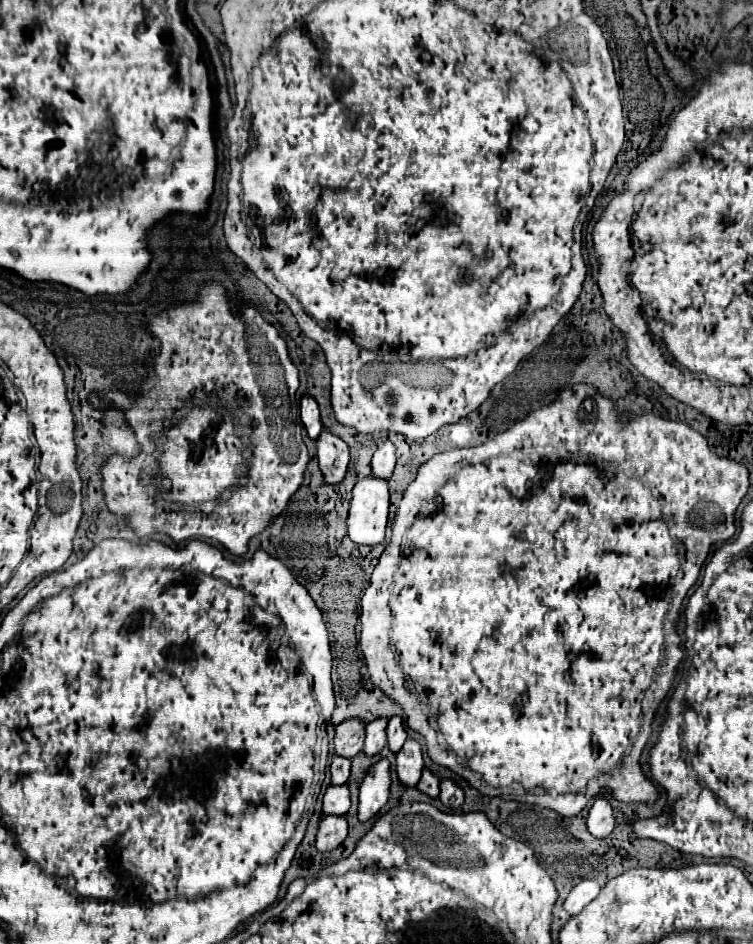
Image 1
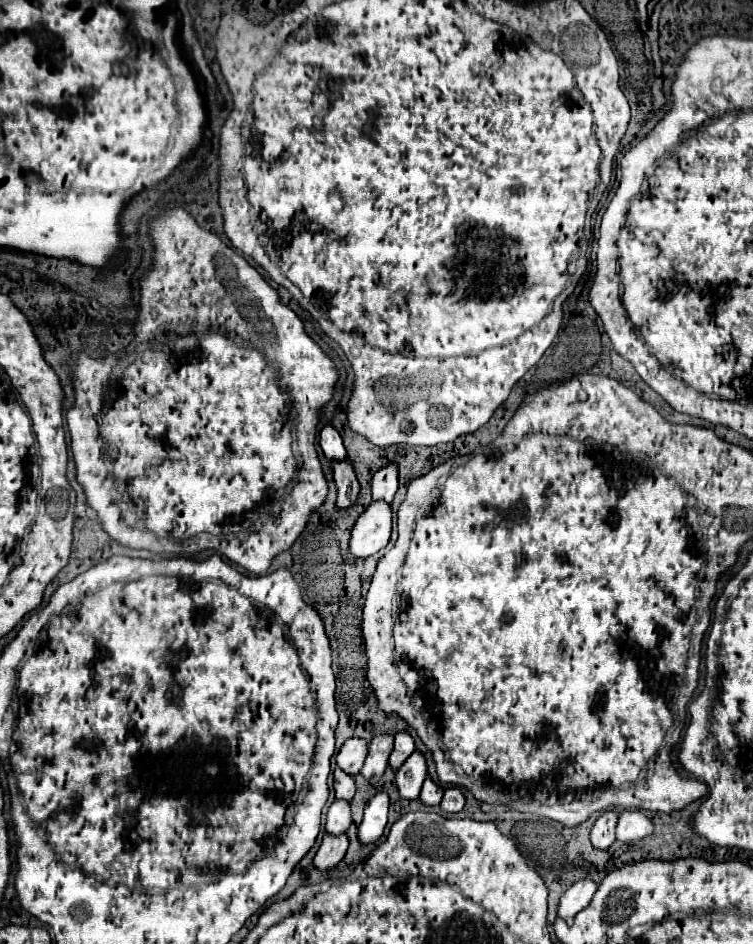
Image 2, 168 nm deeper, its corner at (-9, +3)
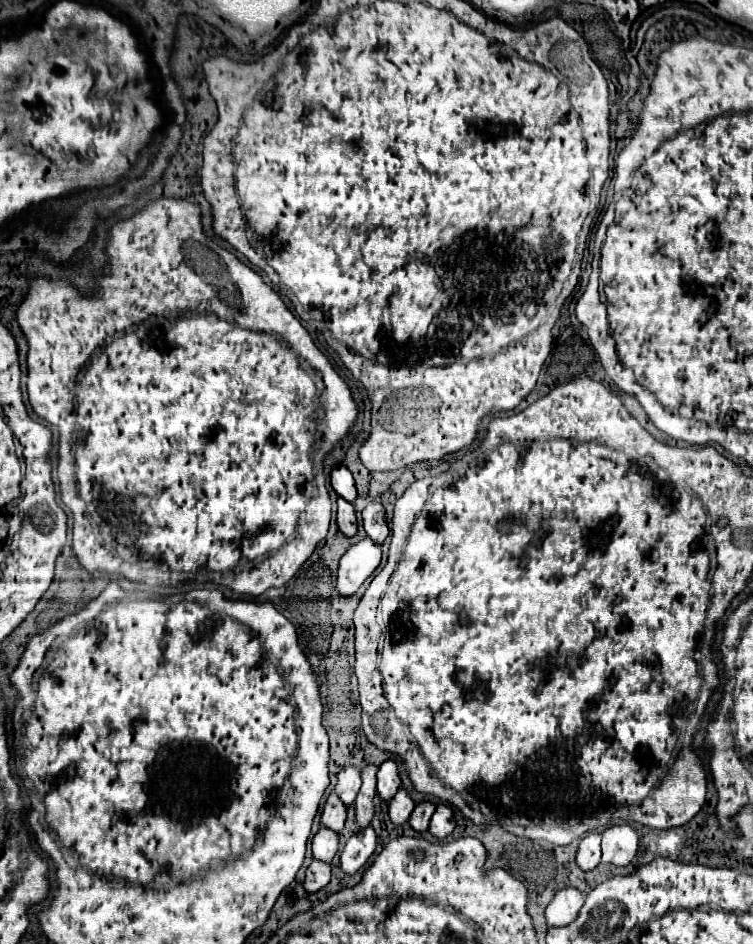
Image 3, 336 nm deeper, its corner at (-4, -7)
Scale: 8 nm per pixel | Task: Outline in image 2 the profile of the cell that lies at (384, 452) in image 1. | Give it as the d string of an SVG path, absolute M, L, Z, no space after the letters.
M389 463L387 467L373 475L371 497L373 501L385 501L391 505L395 491L397 491L397 465Z

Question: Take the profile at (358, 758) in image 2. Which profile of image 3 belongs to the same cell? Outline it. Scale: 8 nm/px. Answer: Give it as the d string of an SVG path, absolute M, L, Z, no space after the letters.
M354 765L344 767L338 773L338 781L336 781L336 793L342 799L342 803L352 805L358 789L360 789L360 769L354 769Z

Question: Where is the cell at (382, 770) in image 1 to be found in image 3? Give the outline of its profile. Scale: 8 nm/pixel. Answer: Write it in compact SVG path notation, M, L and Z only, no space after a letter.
M366 827L352 835L342 851L340 867L344 873L356 873L374 853L376 849L376 831L372 827Z

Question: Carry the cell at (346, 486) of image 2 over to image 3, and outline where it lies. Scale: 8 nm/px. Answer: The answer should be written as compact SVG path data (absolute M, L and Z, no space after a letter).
M338 497L338 527L348 537L356 533L356 511L354 511L354 505L350 501L342 501L342 497Z

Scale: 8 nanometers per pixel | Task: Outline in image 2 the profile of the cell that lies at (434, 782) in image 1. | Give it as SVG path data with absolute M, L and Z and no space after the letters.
M427 777L425 783L423 783L423 789L421 789L419 799L421 799L425 805L439 805L439 803L441 803L441 797L443 797L443 789Z

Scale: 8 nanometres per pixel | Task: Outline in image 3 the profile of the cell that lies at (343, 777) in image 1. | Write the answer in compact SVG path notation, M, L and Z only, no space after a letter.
M332 791L330 797L326 799L326 805L322 809L322 817L320 817L322 825L332 829L332 831L342 831L344 821L346 821L346 805L342 805L340 797Z

